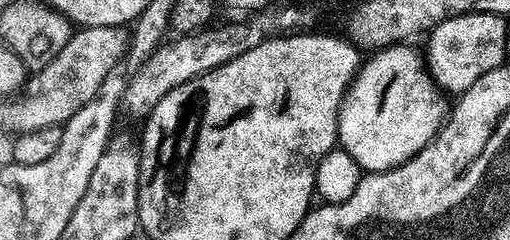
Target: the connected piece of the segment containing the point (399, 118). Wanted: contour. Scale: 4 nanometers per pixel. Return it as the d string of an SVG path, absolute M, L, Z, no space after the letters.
M393 45L377 50L373 59L365 58L357 72L344 104L340 111L339 146L354 161L358 161L361 172L388 171L407 159L413 159L417 153L435 137L444 126L446 107L441 88L432 82L432 76L426 70L425 60L415 51L412 45Z

